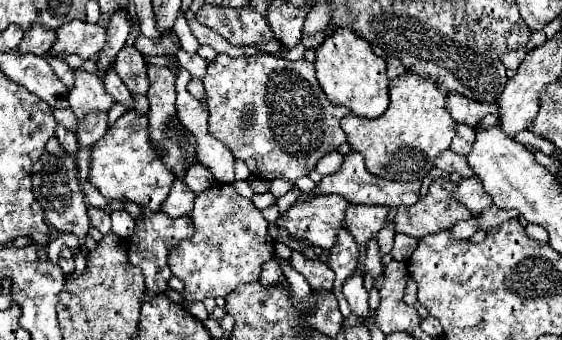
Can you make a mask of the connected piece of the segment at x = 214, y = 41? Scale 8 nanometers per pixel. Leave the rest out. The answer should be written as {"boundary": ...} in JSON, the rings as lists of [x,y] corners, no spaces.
{"boundary":[[[196,19],[188,21],[194,37],[198,39],[200,45],[210,45],[216,53],[226,53],[230,57],[238,57],[238,55],[258,55],[260,51],[256,51],[256,47],[232,47],[230,43],[224,43],[224,39],[220,39],[220,35],[216,35],[212,29],[200,25]]]}

